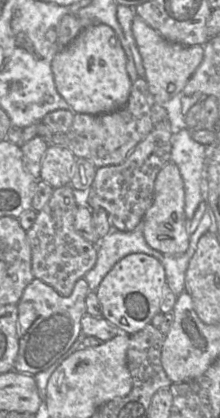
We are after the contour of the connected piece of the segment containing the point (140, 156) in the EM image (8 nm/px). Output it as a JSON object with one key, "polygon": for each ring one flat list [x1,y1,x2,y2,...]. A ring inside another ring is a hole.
{"polygon":[[165,119,131,150,122,163,96,168,88,192,88,207,105,209,110,226,117,230,133,230,142,221,153,201,157,174,171,161,172,135,172,125,168,119]]}

